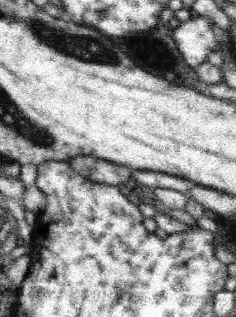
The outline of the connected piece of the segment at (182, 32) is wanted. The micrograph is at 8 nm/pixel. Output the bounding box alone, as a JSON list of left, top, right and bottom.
[173,16,218,67]

